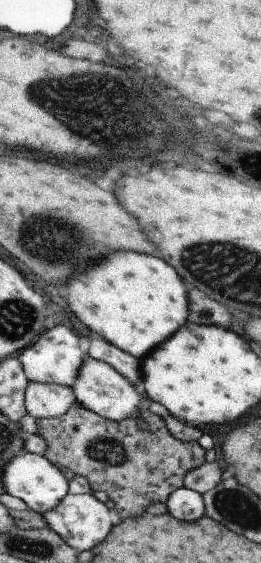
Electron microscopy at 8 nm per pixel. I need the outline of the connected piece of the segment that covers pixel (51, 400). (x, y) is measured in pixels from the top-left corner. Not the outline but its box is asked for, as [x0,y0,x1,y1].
[26,382,77,420]

